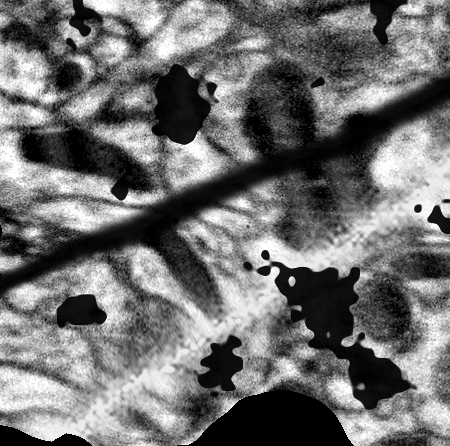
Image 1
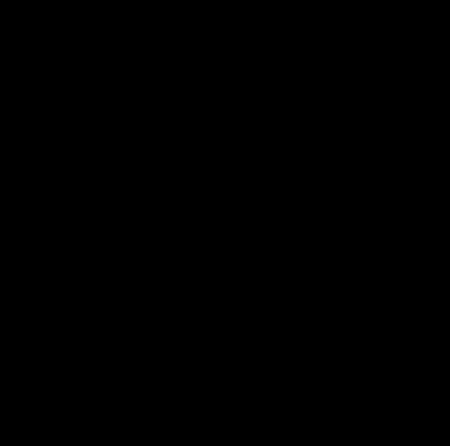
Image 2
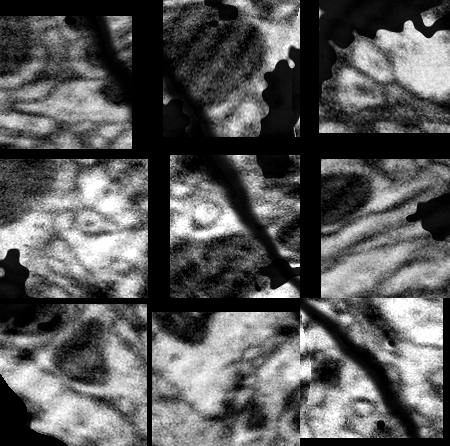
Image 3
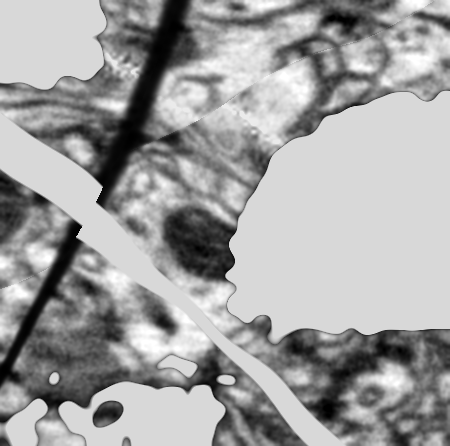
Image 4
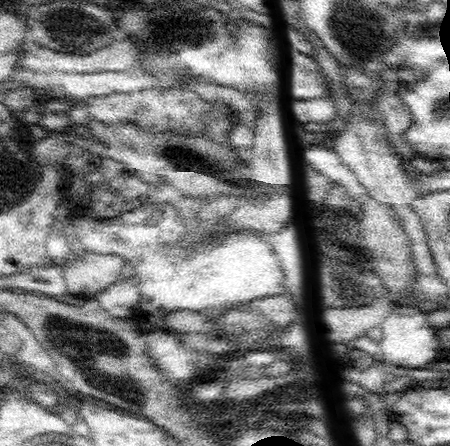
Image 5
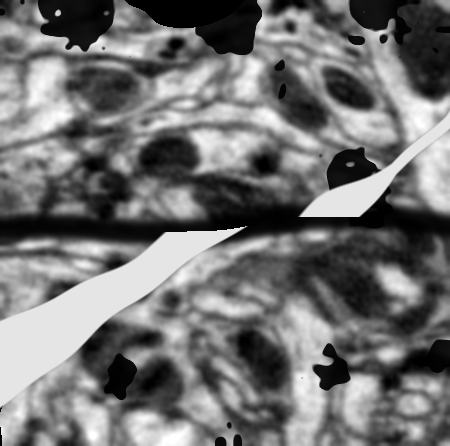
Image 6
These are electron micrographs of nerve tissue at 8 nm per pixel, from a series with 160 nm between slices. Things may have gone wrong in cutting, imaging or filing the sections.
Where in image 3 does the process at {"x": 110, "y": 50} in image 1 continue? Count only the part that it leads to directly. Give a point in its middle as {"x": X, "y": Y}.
{"x": 368, "y": 57}

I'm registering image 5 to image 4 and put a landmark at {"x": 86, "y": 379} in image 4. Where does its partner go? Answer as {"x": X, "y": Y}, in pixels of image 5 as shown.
{"x": 117, "y": 370}

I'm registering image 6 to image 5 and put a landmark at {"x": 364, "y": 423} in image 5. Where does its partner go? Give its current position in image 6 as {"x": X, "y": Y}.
{"x": 449, "y": 436}

